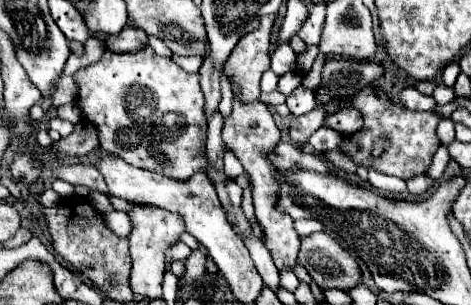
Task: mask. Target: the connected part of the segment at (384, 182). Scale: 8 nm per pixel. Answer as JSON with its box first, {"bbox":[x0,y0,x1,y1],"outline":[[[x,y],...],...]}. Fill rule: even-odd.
{"bbox":[368,169,408,195],"outline":[[[368,169],[370,171],[370,185],[378,191],[384,191],[384,193],[394,193],[394,195],[402,195],[402,193],[408,193],[406,189],[406,181],[398,179],[398,177],[390,177],[390,175],[382,175],[378,173],[376,169]]]}

